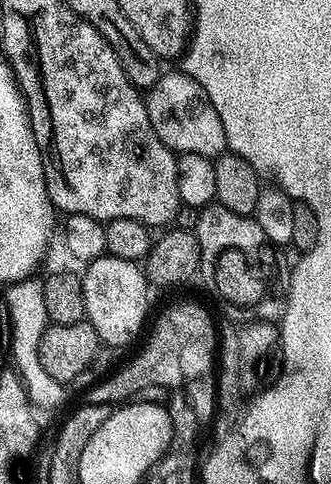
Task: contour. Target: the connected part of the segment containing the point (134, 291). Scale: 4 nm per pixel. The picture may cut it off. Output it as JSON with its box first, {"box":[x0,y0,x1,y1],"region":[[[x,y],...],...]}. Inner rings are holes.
{"box":[82,256,149,348],"region":[[[104,256],[86,263],[82,271],[85,292],[86,321],[97,332],[100,343],[107,348],[127,346],[148,325],[147,290],[149,283],[144,267],[137,262]]]}

